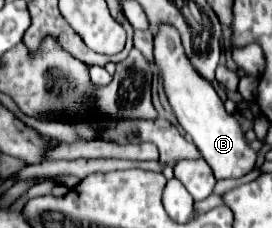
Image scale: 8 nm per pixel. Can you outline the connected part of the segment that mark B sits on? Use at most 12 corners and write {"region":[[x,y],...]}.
{"region":[[172,26],[154,62],[180,126],[218,180],[256,166],[240,122]]}

